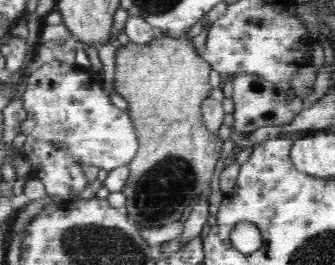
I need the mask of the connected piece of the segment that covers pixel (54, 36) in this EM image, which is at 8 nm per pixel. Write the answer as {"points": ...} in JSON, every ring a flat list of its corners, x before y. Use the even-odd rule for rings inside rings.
{"points":[[65,24,58,26,42,25,39,34,39,45,44,45,52,50,56,60,74,65,76,58,76,44,79,39,75,38]]}

